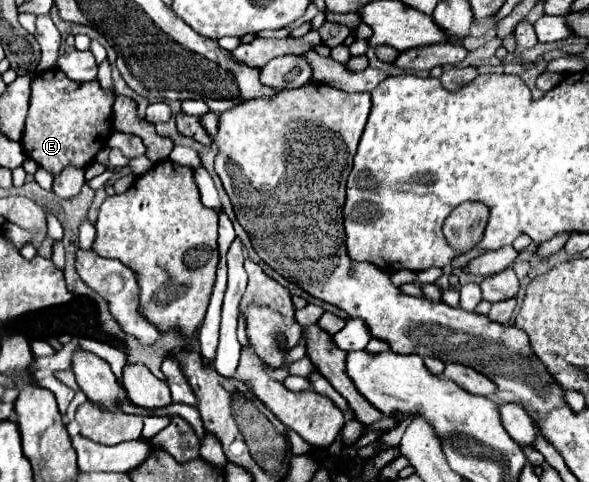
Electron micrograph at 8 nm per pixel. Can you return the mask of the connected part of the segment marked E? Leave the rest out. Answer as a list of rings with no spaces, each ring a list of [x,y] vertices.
[[[59,68],[39,72],[31,76],[29,116],[23,130],[23,148],[41,168],[51,174],[59,174],[65,166],[85,168],[93,162],[95,154],[107,144],[111,136],[111,104],[113,96],[107,96],[99,82],[75,84],[67,80]]]

